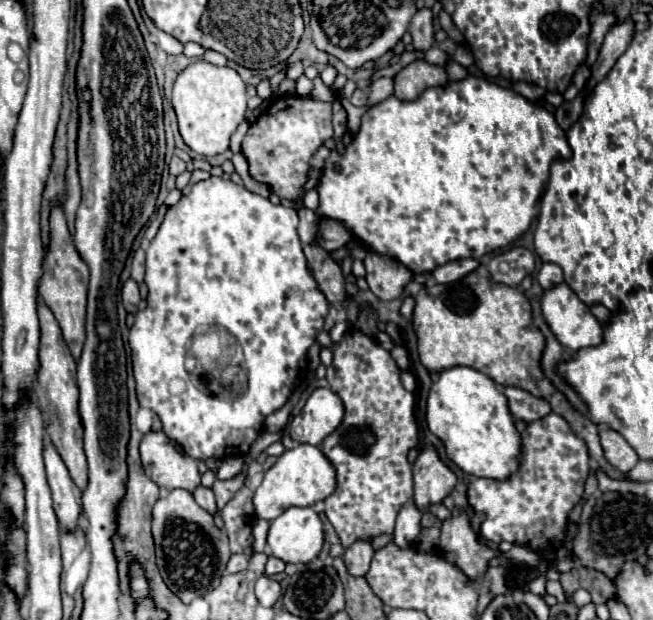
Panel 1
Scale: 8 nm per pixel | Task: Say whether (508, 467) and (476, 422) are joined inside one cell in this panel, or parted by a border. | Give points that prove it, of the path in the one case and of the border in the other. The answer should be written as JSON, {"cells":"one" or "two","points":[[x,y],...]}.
{"cells":"one","points":[[485,435]]}

